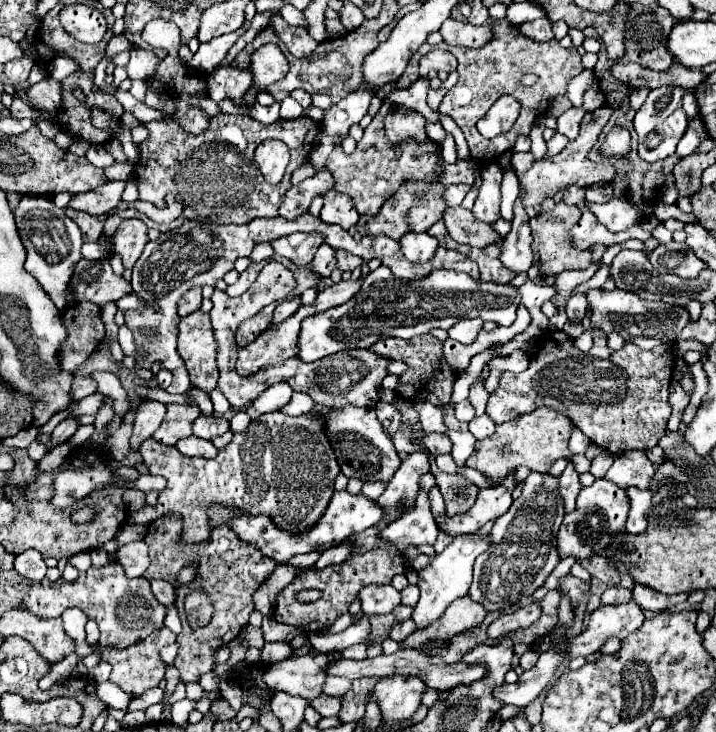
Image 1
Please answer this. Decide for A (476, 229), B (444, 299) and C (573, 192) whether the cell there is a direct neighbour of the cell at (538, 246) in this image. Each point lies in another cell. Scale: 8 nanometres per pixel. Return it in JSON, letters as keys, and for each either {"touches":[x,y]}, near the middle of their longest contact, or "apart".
{"A":"apart","B":"apart","C":{"touches":[570,204]}}

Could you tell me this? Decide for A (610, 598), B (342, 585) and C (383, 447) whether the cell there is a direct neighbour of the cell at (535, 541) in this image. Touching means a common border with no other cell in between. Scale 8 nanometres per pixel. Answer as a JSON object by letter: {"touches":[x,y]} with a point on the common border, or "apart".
{"A":"apart","B":"apart","C":"apart"}

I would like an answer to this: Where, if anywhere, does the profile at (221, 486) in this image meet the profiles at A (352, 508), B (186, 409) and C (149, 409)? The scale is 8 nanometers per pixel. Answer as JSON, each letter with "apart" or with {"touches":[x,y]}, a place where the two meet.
{"A":{"touches":[265,514]},"B":{"touches":[162,443]},"C":{"touches":[143,441]}}

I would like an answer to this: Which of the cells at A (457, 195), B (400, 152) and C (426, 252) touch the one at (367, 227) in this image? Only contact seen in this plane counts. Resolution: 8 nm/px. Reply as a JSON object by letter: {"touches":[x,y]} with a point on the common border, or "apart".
{"A":{"touches":[443,198]},"B":{"touches":[394,193]},"C":{"touches":[411,232]}}

